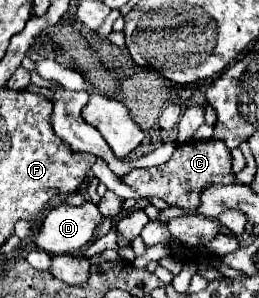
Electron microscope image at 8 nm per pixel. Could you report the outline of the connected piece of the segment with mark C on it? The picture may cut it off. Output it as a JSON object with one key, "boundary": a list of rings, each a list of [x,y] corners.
{"boundary":[[[192,141],[176,145],[172,159],[162,167],[148,167],[148,169],[132,169],[124,177],[122,183],[132,187],[140,197],[160,197],[168,205],[178,205],[184,209],[198,207],[198,195],[204,185],[210,183],[236,183],[234,173],[230,171],[230,157],[228,149],[222,141]]]}

